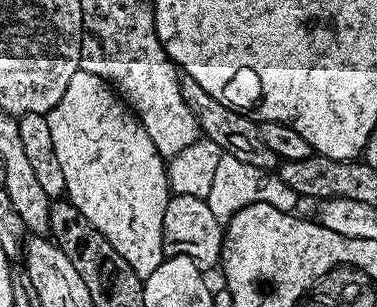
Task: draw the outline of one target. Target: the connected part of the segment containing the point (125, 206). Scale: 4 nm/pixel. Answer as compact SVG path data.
M79 69L69 79L69 87L65 87L65 95L61 95L61 103L46 114L49 131L53 134L53 151L57 151L57 163L61 163L61 172L65 174L66 200L72 201L113 243L117 255L133 267L138 277L148 277L157 271L164 259L163 224L165 223L165 207L171 202L174 194L192 194L194 198L206 200L209 211L217 215L221 223L226 223L237 211L249 207L253 203L269 203L269 207L277 207L282 213L296 209L300 216L312 216L316 210L316 202L311 197L300 197L293 187L285 187L278 172L258 169L249 163L241 163L241 159L233 159L233 155L223 154L217 143L201 137L198 141L168 160L167 171L165 159L153 147L153 139L149 139L149 131L139 122L139 118L127 108L122 97L107 82L97 75L89 75L89 71Z

